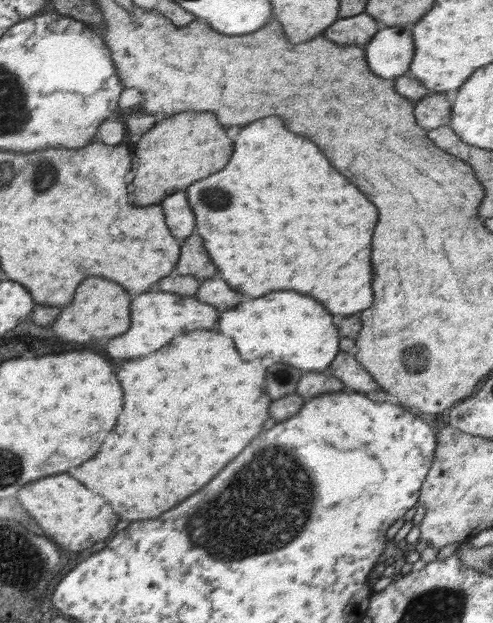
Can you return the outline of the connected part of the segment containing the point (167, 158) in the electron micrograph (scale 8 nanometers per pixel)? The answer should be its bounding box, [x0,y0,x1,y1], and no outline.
[134,112,232,206]

